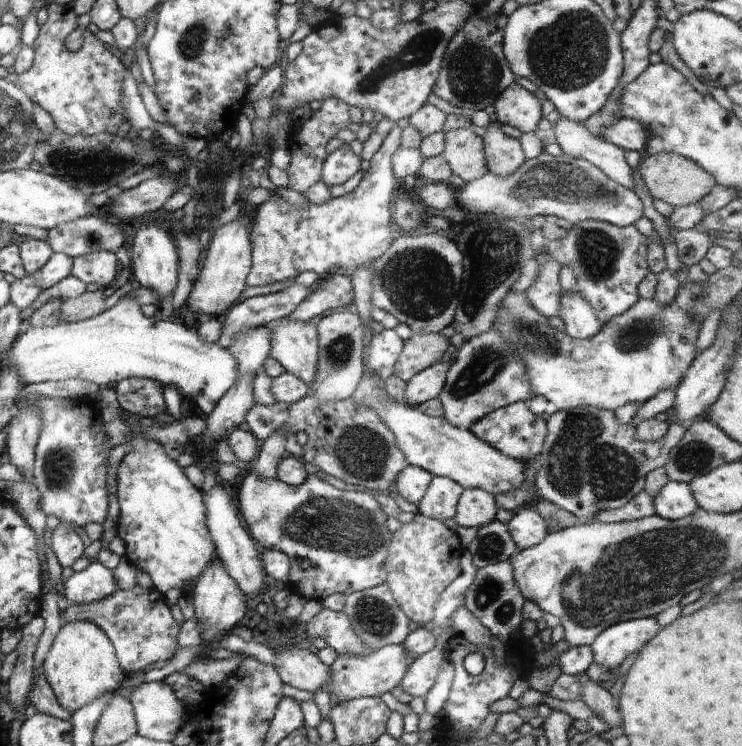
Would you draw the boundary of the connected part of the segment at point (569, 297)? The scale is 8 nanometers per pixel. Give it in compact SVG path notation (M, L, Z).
M575 289L573 292L562 291L562 304L558 317L564 322L566 335L574 340L593 338L602 328L592 306L584 302L584 296Z

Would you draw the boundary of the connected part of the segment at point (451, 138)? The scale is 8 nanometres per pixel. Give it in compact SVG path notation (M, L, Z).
M468 127L445 133L445 148L441 155L448 162L452 173L466 183L489 172L482 137L478 137Z

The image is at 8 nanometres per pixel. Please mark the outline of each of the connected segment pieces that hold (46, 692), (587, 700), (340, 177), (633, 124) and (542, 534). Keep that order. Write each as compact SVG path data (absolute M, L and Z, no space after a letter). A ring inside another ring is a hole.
M42 667L34 671L33 686L27 701L29 704L32 704L38 712L52 716L55 720L61 719L69 721L71 718L72 713L58 703L52 688L45 678Z
M586 674L578 676L582 682L581 700L592 710L593 716L602 718L611 728L620 727L622 714L616 707L614 698L608 689L602 688L600 684L592 682Z
M349 145L338 148L323 160L321 181L326 187L344 184L360 173L361 159L354 154Z
M632 118L616 120L612 126L604 128L605 142L610 142L624 151L640 151L644 153L646 139L650 136L648 128Z
M528 508L516 510L506 526L519 551L538 545L550 533L542 516Z

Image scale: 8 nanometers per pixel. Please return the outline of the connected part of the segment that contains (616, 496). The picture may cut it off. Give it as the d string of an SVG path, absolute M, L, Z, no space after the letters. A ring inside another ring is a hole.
M592 406L557 411L546 421L547 436L542 452L536 459L538 472L535 486L542 499L552 502L554 506L570 512L579 523L592 523L600 510L620 509L632 501L645 488L645 478L655 468L665 466L669 457L669 445L680 442L690 424L674 423L669 426L668 436L644 442L634 438L635 428L629 424L619 424L612 410Z

